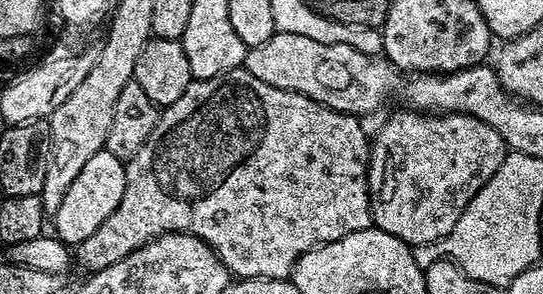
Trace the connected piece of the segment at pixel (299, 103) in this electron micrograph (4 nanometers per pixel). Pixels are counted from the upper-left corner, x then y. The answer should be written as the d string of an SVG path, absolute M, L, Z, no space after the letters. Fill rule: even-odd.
M238 68L231 72L223 72L219 76L198 78L190 81L187 92L175 100L175 104L164 107L160 111L151 136L135 152L135 156L125 162L125 187L123 200L119 200L119 208L87 236L87 240L76 243L75 262L85 269L85 272L102 270L127 256L132 250L137 250L153 238L161 234L194 234L203 239L219 256L219 260L228 268L230 275L243 278L284 278L293 273L293 266L309 250L316 246L324 246L326 242L334 242L348 234L363 232L373 226L373 217L369 207L369 148L370 139L365 138L365 130L361 127L360 117L344 114L324 106L321 102L311 100L293 90L271 88L271 84L263 84L263 80L255 80L251 72Z

